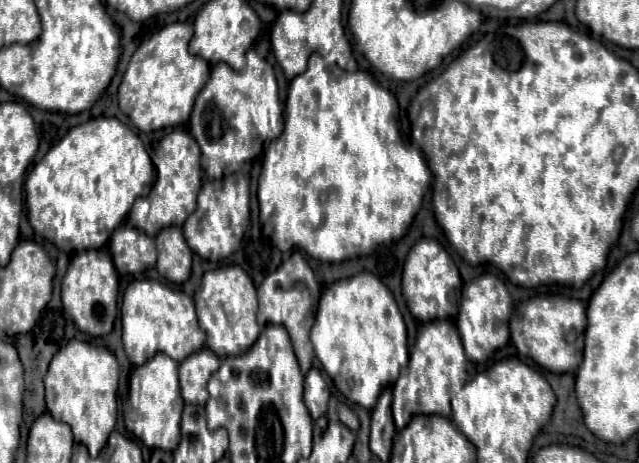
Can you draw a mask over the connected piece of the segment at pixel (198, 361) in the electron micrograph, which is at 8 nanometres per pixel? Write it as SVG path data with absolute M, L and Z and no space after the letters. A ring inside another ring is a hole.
M203 348L179 364L179 384L181 396L187 404L205 404L207 402L207 380L219 370L219 358Z

